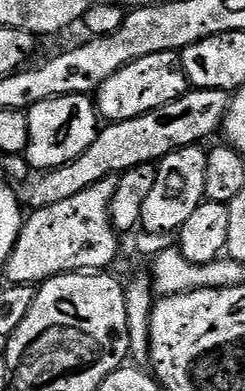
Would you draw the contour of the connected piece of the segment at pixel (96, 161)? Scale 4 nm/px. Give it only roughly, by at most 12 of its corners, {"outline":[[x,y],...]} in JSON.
{"outline":[[192,88],[107,123],[82,156],[37,173],[29,211],[78,196],[223,127],[227,90]]}

